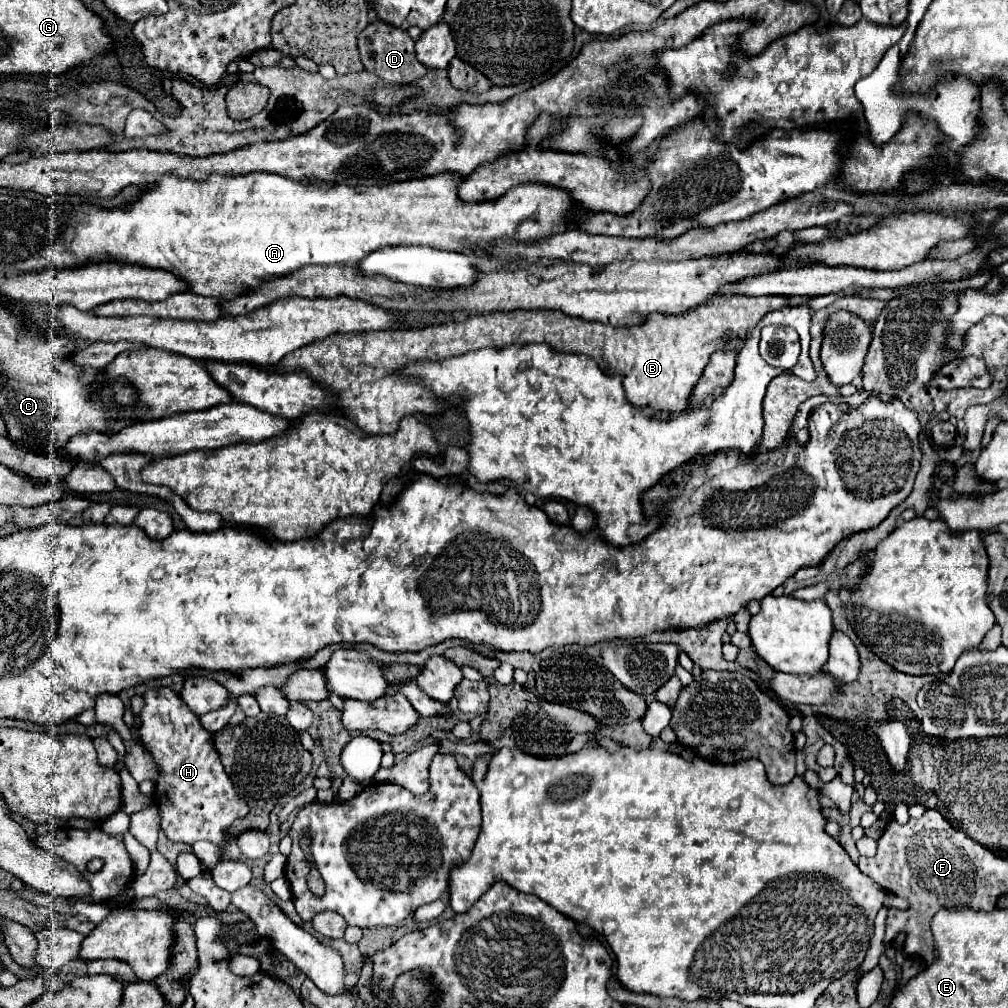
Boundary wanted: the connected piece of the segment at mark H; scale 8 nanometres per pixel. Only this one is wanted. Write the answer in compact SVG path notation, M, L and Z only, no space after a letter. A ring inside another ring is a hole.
M171 688L147 690L143 700L145 706L137 720L137 734L163 774L161 780L157 780L153 798L161 810L161 828L165 836L173 842L187 844L209 840L221 850L223 860L239 860L239 838L229 834L229 826L243 818L249 812L249 806L237 798L213 746L213 734L201 726L199 716L193 714Z

